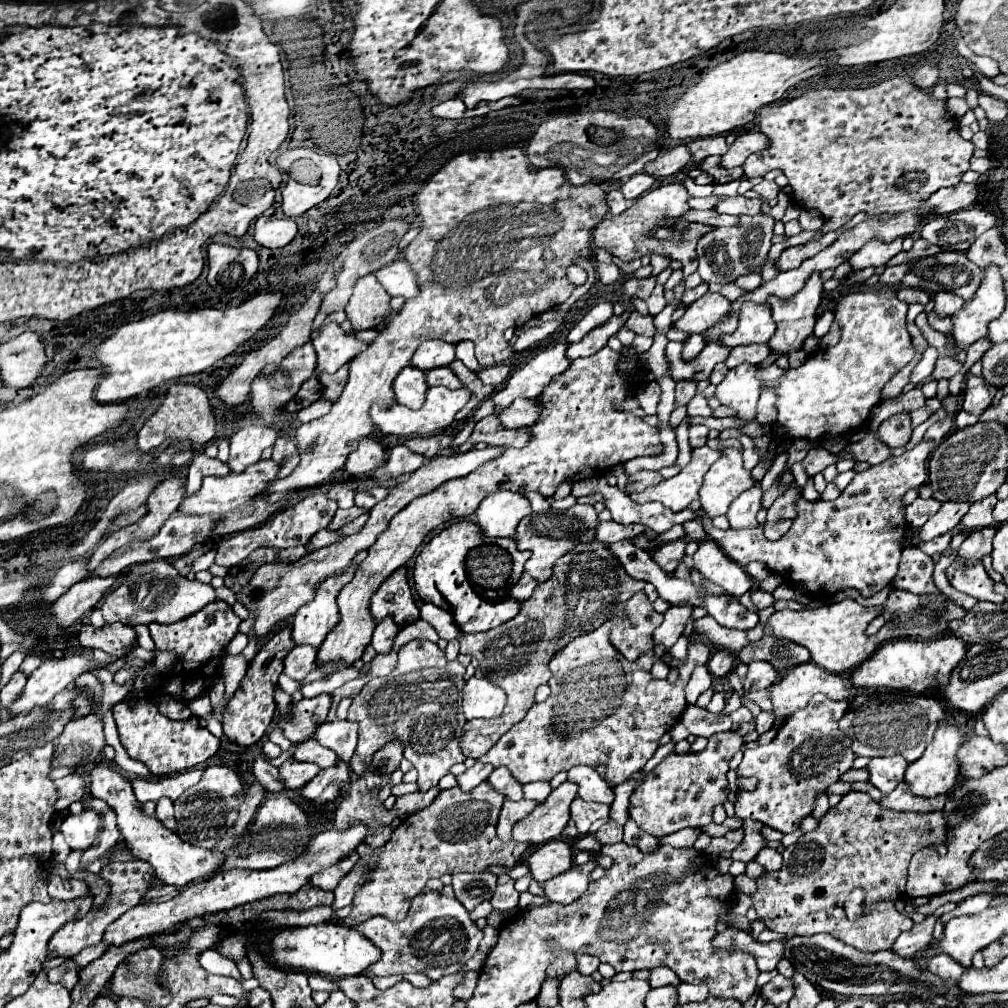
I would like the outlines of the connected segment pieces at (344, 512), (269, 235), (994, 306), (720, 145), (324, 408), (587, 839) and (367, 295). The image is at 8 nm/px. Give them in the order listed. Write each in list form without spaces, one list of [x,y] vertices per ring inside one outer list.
[[[353,506],[349,509],[338,509],[333,517],[332,521],[328,525],[328,529],[337,530],[343,527],[345,524],[353,521],[362,513],[369,512],[366,509],[358,508],[357,506]]]
[[[259,217],[255,223],[255,243],[267,249],[279,249],[293,241],[297,235],[297,223],[293,219],[277,219],[277,217]]]
[[[987,267],[985,279],[977,289],[975,297],[971,301],[965,301],[965,305],[951,317],[955,353],[967,351],[971,343],[985,337],[987,325],[993,319],[997,319],[1003,313],[1003,309],[1005,309],[1003,279],[997,267]]]
[[[703,137],[703,139],[693,139],[687,143],[691,157],[693,157],[693,165],[699,165],[705,157],[709,155],[719,155],[725,153],[725,141],[723,137]]]
[[[319,399],[319,401],[311,403],[309,407],[301,409],[301,411],[297,413],[297,417],[299,417],[299,421],[301,421],[301,423],[309,423],[309,421],[313,421],[313,419],[317,419],[317,417],[321,417],[321,415],[329,413],[329,411],[331,411],[331,407],[333,407],[333,403],[331,403],[331,401],[327,401],[327,399]]]
[[[583,835],[583,837],[579,837],[579,839],[573,843],[573,849],[575,849],[575,851],[599,853],[599,851],[601,851],[601,847],[603,847],[603,843],[595,841],[595,837],[593,837],[593,835]]]
[[[365,275],[357,281],[353,295],[345,307],[347,319],[355,331],[375,329],[385,317],[391,315],[391,297],[377,281],[375,275]]]

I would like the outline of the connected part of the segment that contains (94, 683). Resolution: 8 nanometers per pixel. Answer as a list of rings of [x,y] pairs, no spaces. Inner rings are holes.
[[[91,673],[79,675],[79,679],[75,679],[75,685],[77,685],[77,687],[89,687],[89,689],[97,695],[97,699],[101,697],[101,683],[99,683],[99,679],[97,679],[95,675],[91,675]]]

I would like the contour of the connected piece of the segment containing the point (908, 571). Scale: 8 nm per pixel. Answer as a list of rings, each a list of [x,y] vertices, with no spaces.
[[[909,547],[901,555],[899,571],[891,579],[891,585],[895,589],[907,589],[907,591],[919,593],[919,595],[939,593],[939,589],[935,587],[935,583],[931,579],[934,566],[932,558],[925,555],[919,547]]]

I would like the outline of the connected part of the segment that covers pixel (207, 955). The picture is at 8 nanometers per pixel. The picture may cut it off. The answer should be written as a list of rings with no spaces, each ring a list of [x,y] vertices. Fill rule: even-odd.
[[[213,949],[205,951],[205,953],[199,957],[199,963],[201,963],[201,967],[203,967],[205,971],[209,971],[209,973],[225,975],[225,977],[233,977],[233,979],[237,979],[237,981],[243,981],[243,979],[241,979],[241,973],[239,973],[239,969],[237,969],[237,965],[235,965],[235,961],[221,957],[221,955],[219,955],[217,951],[213,951]]]

